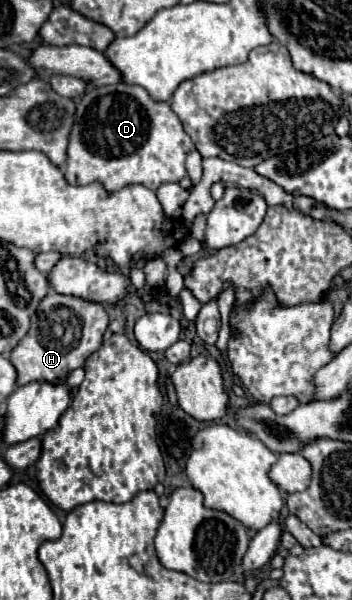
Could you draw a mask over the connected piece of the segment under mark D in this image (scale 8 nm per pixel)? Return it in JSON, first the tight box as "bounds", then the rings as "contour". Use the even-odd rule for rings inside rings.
{"bounds":[64,84,194,194],"contour":[[[132,84],[90,88],[76,108],[64,176],[72,186],[100,182],[108,194],[114,194],[132,184],[142,184],[156,192],[162,184],[180,182],[186,176],[186,156],[194,150],[194,142],[184,132],[182,122],[178,120],[170,102],[156,102],[144,88]]]}

